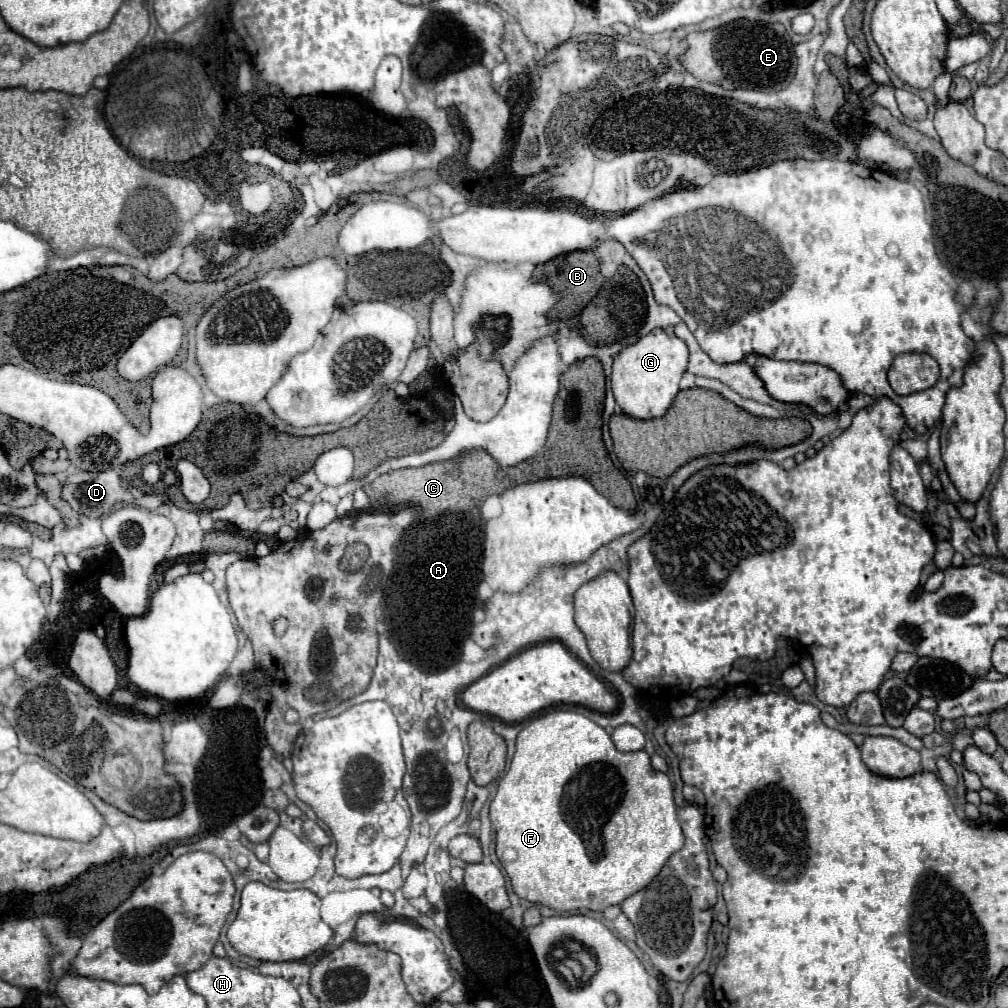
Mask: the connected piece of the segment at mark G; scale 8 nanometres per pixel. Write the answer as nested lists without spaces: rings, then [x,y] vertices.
[[[652,330],[652,334],[640,338],[632,346],[626,346],[614,358],[610,380],[616,404],[630,418],[648,420],[664,416],[680,390],[678,384],[686,372],[686,366],[688,366],[688,346],[684,346],[680,338],[668,334],[666,330]]]

